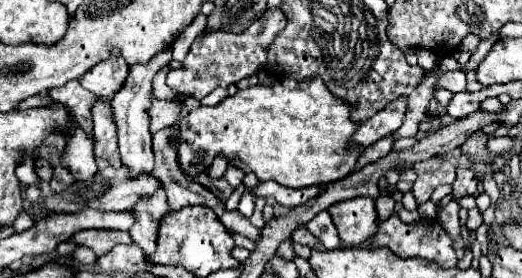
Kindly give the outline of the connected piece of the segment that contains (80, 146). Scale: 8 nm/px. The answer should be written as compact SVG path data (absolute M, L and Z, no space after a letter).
M72 127L60 165L66 167L76 179L92 179L98 171L92 153L92 137L86 131L80 131L80 127Z

